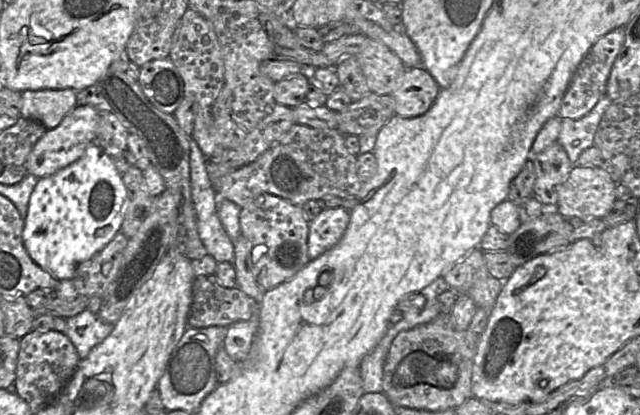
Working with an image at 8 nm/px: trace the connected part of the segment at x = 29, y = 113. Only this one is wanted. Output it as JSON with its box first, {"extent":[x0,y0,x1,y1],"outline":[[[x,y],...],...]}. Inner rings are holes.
{"extent":[20,90,79,130],"outline":[[[25,90],[22,92],[20,117],[40,122],[47,130],[57,127],[77,106],[79,90]]]}

